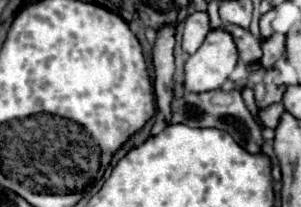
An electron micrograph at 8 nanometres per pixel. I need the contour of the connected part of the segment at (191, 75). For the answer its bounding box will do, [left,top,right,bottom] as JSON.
[184,29,238,91]

